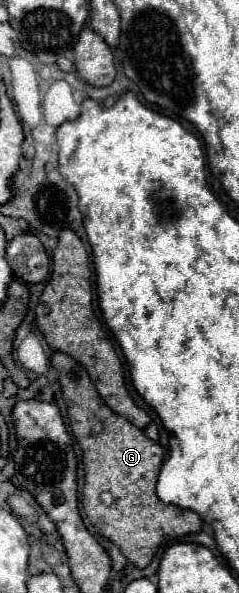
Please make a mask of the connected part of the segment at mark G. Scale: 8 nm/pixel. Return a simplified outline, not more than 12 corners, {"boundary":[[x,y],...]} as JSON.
{"boundary":[[63,352],[83,450],[83,508],[137,568],[201,532],[155,484],[163,448],[101,400]]}

